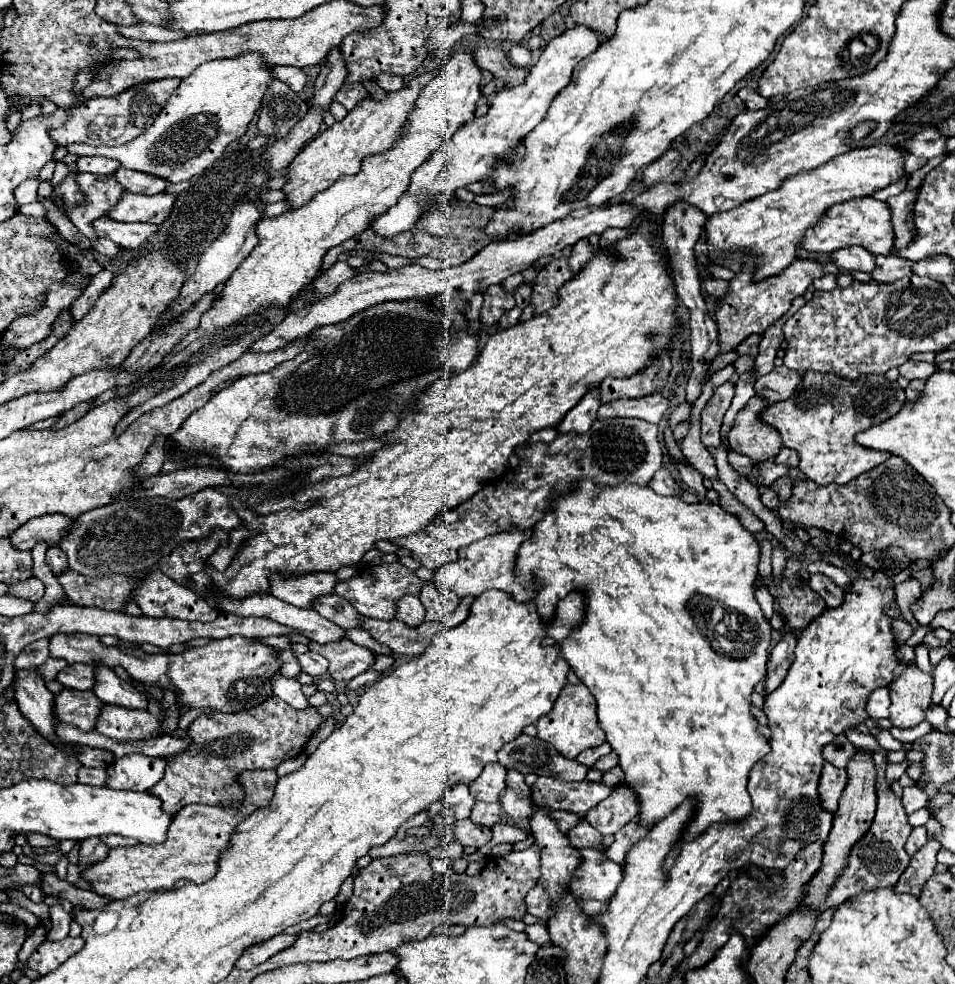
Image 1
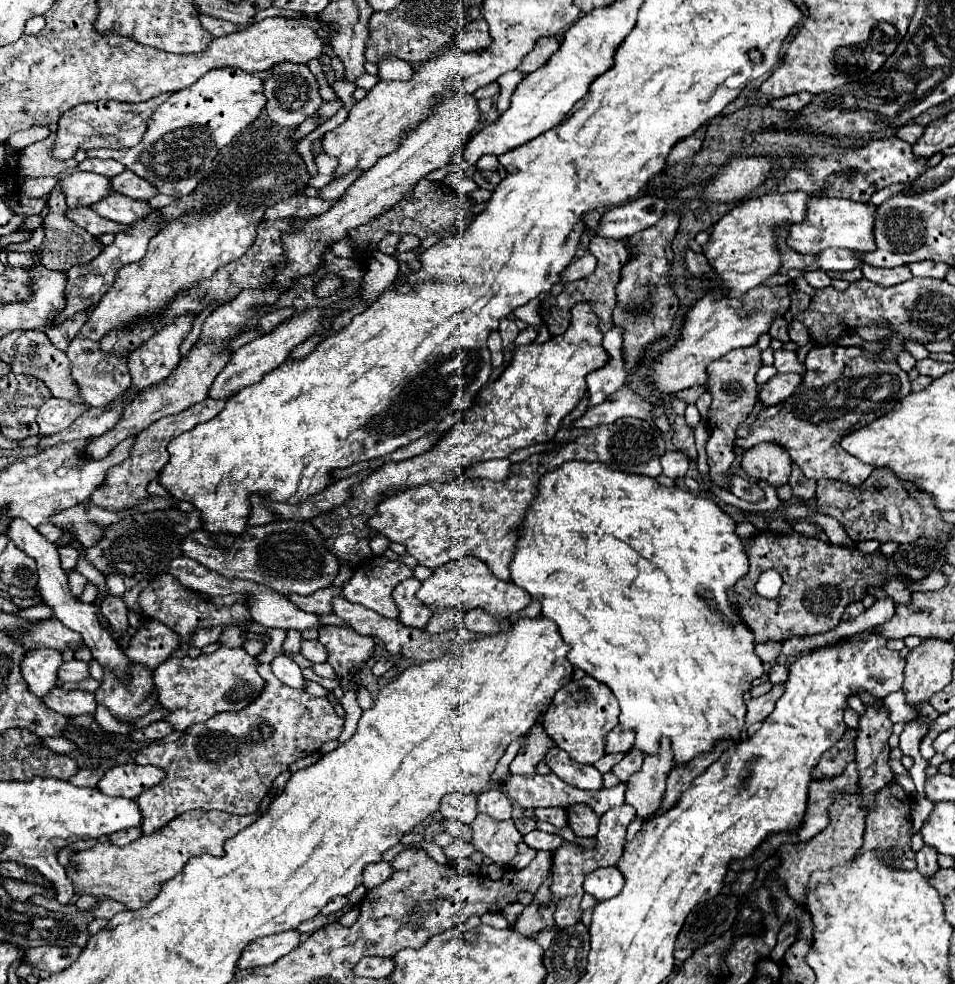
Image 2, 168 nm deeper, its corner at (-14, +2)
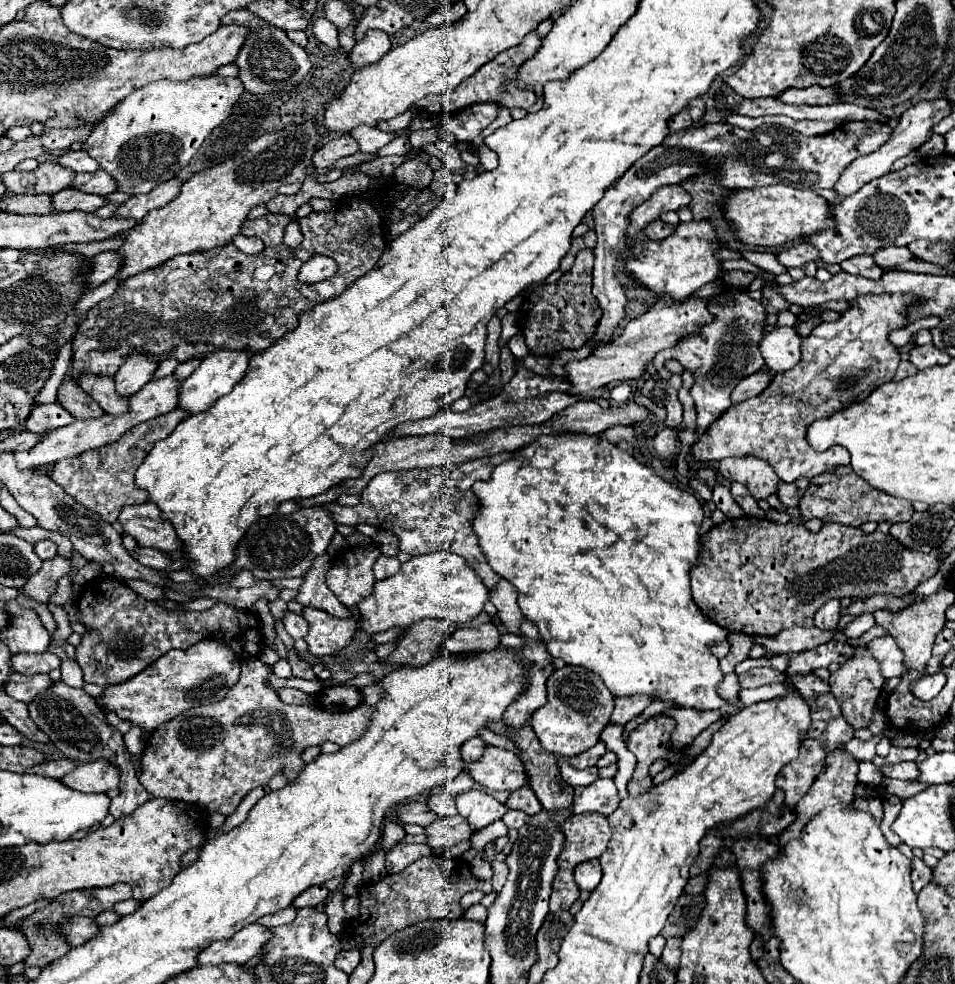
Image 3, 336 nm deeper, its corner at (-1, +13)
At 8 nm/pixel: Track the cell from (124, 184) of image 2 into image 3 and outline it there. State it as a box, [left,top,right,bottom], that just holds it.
[72,170,116,196]

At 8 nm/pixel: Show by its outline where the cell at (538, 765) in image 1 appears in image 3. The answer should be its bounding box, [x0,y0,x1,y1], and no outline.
[558,756,598,786]

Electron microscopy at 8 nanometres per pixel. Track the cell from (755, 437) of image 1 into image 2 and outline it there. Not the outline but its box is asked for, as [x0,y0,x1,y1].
[741,443,791,487]

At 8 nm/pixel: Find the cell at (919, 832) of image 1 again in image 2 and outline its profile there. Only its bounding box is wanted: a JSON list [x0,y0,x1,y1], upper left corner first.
[917,847,939,877]

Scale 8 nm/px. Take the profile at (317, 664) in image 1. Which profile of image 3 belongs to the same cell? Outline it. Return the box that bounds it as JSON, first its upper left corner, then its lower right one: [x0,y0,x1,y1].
[282,610,308,640]

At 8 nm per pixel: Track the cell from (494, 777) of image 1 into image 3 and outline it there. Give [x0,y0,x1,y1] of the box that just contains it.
[456,790,506,832]

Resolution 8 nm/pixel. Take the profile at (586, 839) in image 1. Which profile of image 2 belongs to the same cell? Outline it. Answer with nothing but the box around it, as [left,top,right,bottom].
[569,805,599,837]

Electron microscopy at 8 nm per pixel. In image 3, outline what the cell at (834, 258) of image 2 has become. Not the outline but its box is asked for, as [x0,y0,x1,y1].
[776,242,818,268]

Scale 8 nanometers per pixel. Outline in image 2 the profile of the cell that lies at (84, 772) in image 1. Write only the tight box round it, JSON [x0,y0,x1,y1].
[71,767,105,787]

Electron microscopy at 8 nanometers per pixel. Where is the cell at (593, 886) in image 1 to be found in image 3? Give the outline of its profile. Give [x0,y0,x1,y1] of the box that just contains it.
[576,860,602,892]

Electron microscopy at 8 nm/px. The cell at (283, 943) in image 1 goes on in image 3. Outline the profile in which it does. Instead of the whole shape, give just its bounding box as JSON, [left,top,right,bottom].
[198,924,270,966]

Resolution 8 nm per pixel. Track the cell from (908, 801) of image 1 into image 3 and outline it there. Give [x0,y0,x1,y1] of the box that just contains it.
[880,762,918,780]

